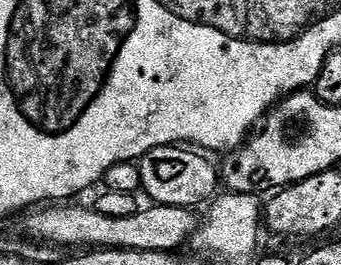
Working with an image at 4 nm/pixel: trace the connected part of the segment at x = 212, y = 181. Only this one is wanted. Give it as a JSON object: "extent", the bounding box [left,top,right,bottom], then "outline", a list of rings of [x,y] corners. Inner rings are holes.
{"extent":[140,145,220,208],"outline":[[[181,145],[161,146],[149,150],[140,160],[144,194],[150,197],[151,203],[159,206],[198,208],[201,202],[209,203],[219,189],[217,186],[220,186],[220,170],[205,157],[209,158],[197,149],[183,148]]]}

